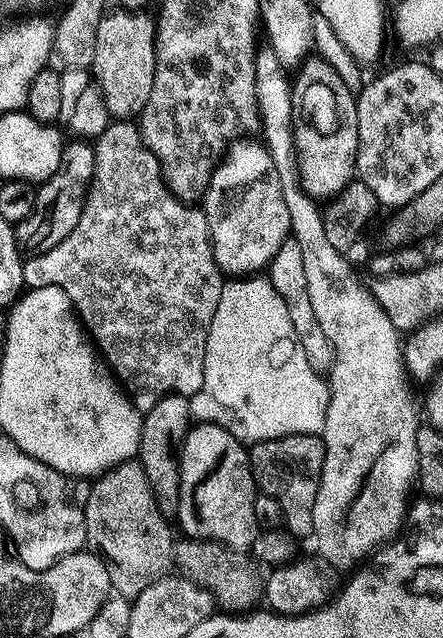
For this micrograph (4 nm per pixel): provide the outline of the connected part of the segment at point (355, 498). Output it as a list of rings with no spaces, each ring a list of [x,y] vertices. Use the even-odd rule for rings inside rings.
[[[269,45],[260,46],[256,55],[256,101],[261,118],[261,135],[266,139],[267,152],[273,157],[285,205],[289,209],[290,238],[301,245],[310,304],[313,305],[318,324],[331,342],[334,355],[329,372],[331,396],[321,432],[325,461],[317,489],[317,501],[313,505],[313,539],[319,542],[318,554],[334,563],[336,568],[354,568],[358,559],[365,558],[367,554],[370,556],[404,530],[409,514],[407,498],[411,495],[411,483],[413,487],[419,474],[417,433],[421,429],[421,407],[415,404],[415,395],[411,392],[413,383],[403,359],[400,330],[389,321],[368,284],[359,280],[358,273],[346,259],[348,256],[333,247],[333,241],[326,236],[324,212],[321,209],[319,211],[316,200],[306,195],[299,186],[299,176],[295,170],[295,142],[291,137],[291,83],[285,75],[285,68],[277,61],[277,53],[273,53]]]

